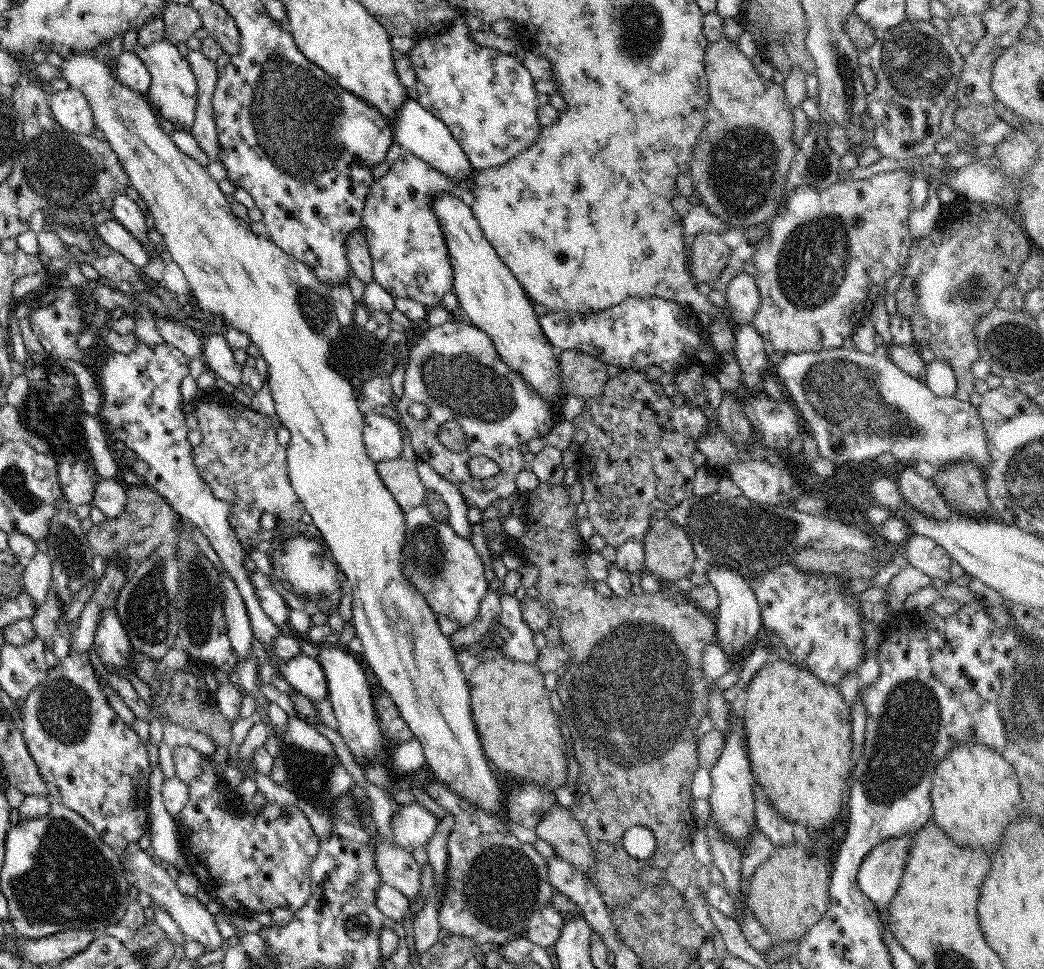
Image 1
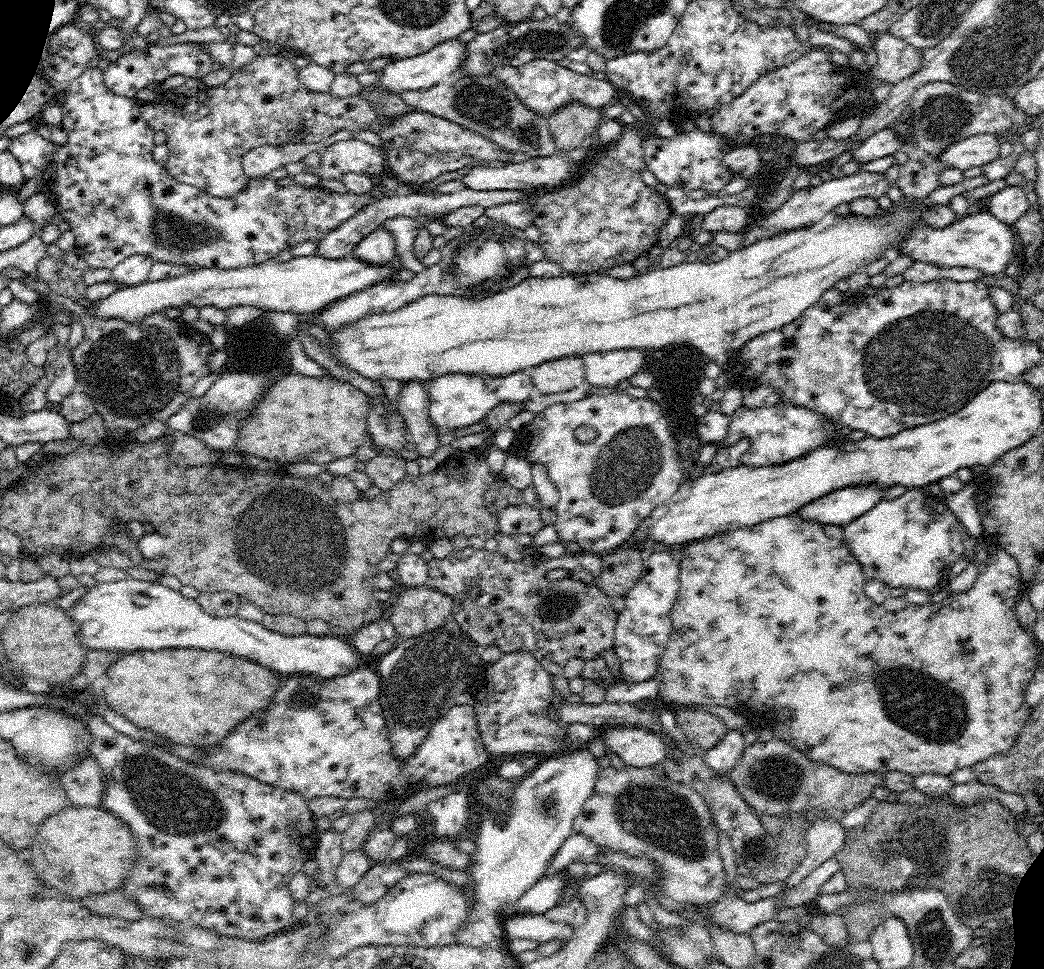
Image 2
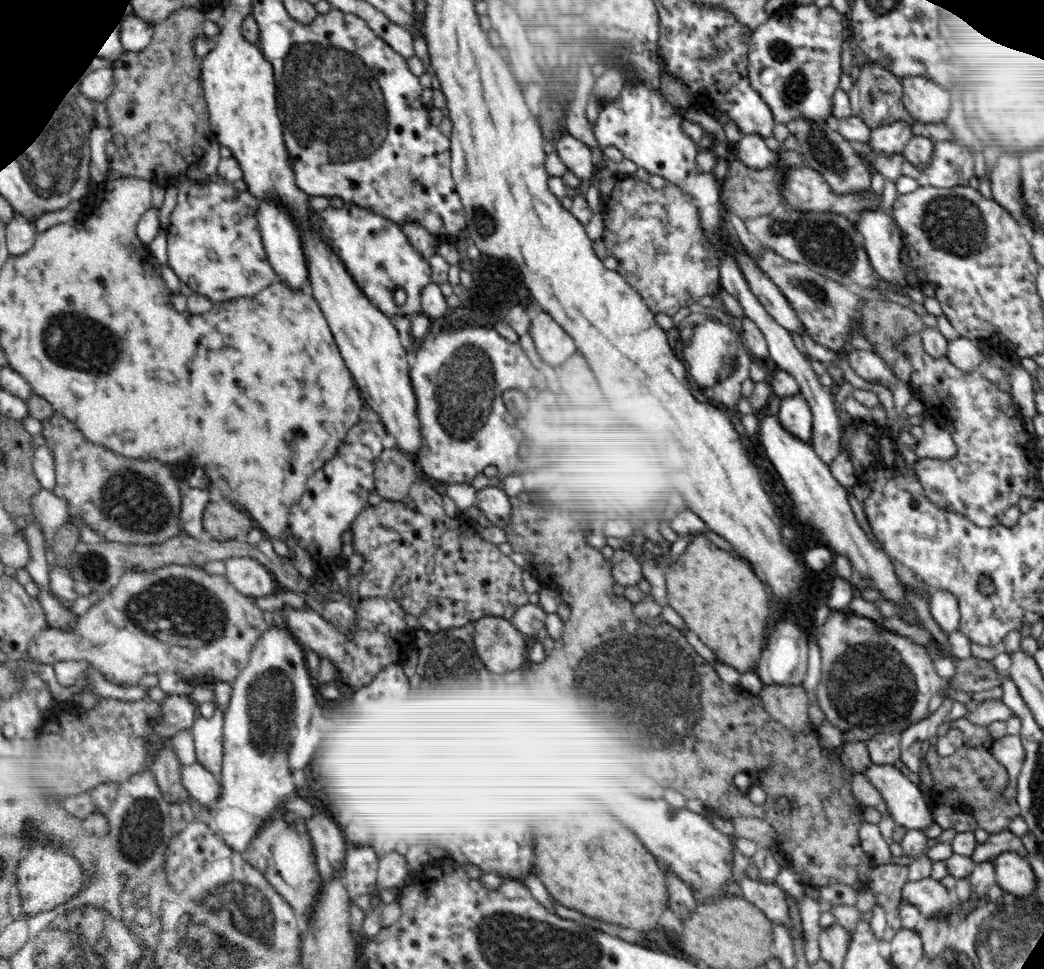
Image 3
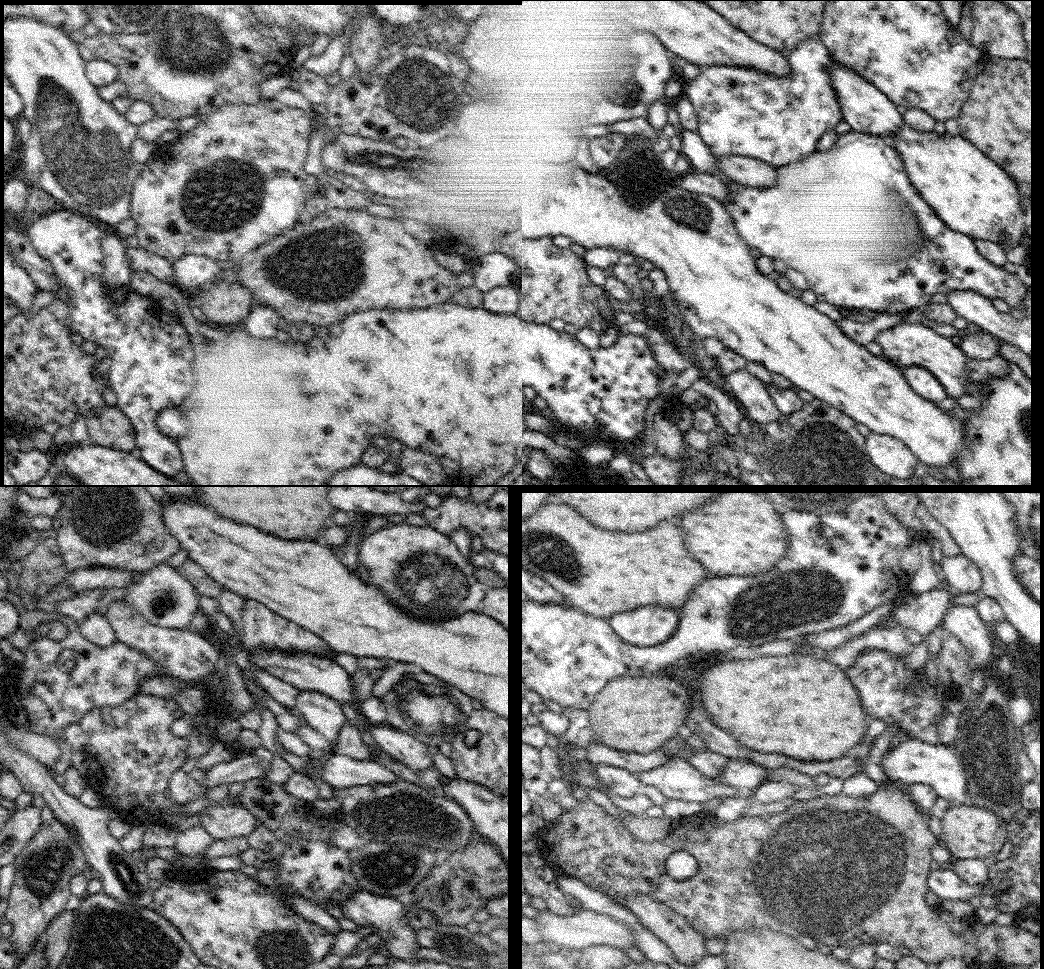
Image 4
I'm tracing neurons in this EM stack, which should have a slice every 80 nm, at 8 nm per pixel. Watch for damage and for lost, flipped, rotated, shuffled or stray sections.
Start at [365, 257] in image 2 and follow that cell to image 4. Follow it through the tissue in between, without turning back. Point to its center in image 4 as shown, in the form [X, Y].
[324, 714]

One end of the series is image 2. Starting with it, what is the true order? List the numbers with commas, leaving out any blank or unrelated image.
2, 3, 1, 4

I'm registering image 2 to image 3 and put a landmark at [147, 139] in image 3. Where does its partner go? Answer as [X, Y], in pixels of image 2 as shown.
[1030, 518]

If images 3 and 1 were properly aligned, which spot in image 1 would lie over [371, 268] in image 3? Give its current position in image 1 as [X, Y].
[420, 242]

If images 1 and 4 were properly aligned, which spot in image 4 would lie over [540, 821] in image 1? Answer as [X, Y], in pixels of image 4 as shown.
[702, 962]

